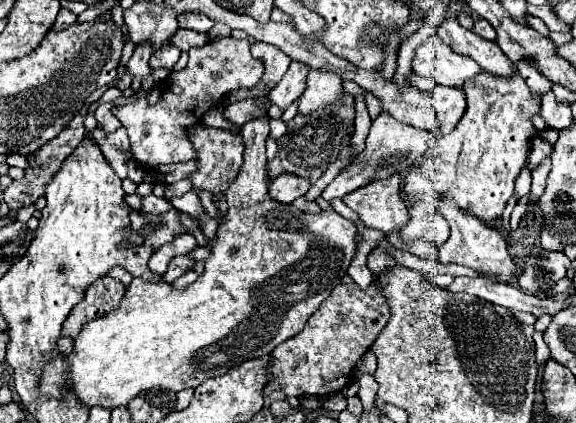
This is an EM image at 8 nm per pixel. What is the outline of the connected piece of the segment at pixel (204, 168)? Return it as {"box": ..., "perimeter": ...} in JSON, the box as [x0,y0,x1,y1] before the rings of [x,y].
{"box":[188,122,244,204],"perimeter":[[[202,122],[194,124],[190,128],[188,134],[190,142],[194,144],[196,150],[196,172],[190,174],[192,180],[192,188],[194,190],[208,190],[214,194],[214,204],[222,198],[222,194],[226,192],[226,188],[232,184],[232,180],[238,176],[242,164],[244,164],[244,138],[240,132],[232,132],[232,130],[224,130],[224,128],[212,128],[206,126]]]}

